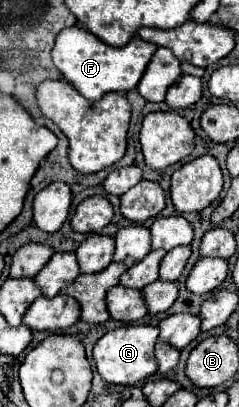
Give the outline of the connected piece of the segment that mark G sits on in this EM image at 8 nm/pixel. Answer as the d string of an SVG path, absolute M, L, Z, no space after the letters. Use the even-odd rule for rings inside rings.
M122 326L106 332L94 346L94 360L100 376L112 384L136 384L152 374L156 374L158 364L154 358L154 344L158 340L156 326Z

